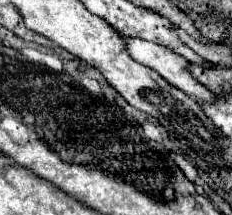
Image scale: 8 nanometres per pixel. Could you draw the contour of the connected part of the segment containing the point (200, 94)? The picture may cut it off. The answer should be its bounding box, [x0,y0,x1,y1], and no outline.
[120,35,214,101]

